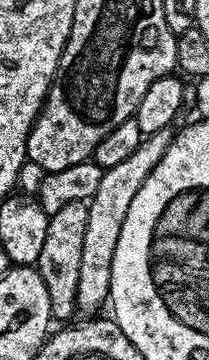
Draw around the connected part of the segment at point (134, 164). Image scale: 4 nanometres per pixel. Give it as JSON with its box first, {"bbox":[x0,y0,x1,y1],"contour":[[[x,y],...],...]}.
{"bbox":[76,128,174,315],"contour":[[[171,128],[157,133],[149,133],[134,147],[134,155],[129,155],[122,163],[105,169],[102,183],[98,183],[98,191],[94,191],[92,200],[87,202],[86,235],[82,242],[82,264],[78,267],[78,295],[76,308],[84,315],[96,315],[100,308],[105,308],[109,300],[111,264],[118,235],[121,234],[122,223],[125,222],[126,211],[130,211],[130,202],[138,195],[138,187],[158,167],[158,159],[166,155],[166,147],[170,147],[174,133]]]}

